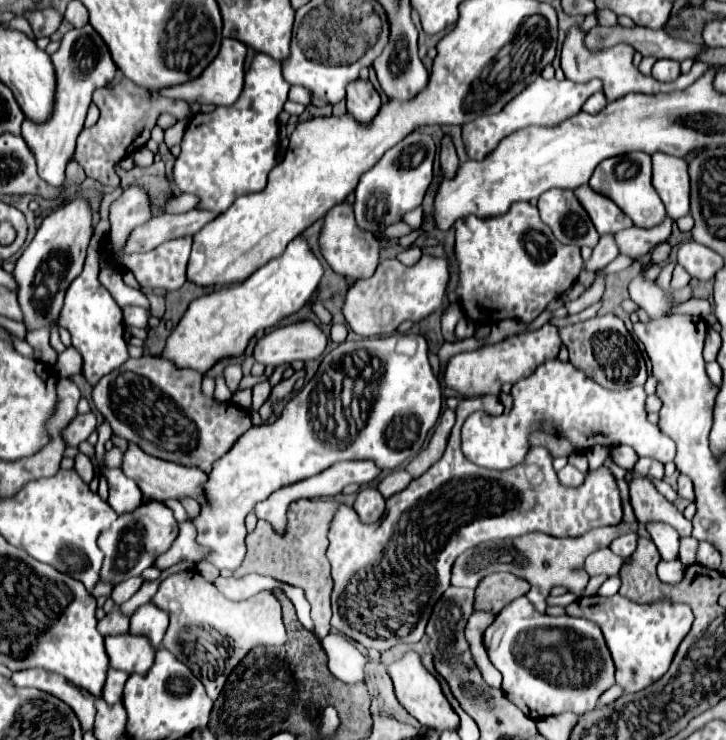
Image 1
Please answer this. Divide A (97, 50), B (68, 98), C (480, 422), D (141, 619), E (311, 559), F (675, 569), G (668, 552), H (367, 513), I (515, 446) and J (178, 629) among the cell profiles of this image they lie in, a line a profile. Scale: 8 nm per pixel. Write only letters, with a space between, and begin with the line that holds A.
A B
C I
D
E
F
G
H
J

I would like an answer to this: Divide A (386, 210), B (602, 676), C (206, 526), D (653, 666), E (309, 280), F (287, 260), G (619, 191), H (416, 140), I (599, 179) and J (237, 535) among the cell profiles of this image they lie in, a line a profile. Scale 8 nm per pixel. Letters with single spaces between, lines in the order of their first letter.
A H
B
C J
D
E F
G I

